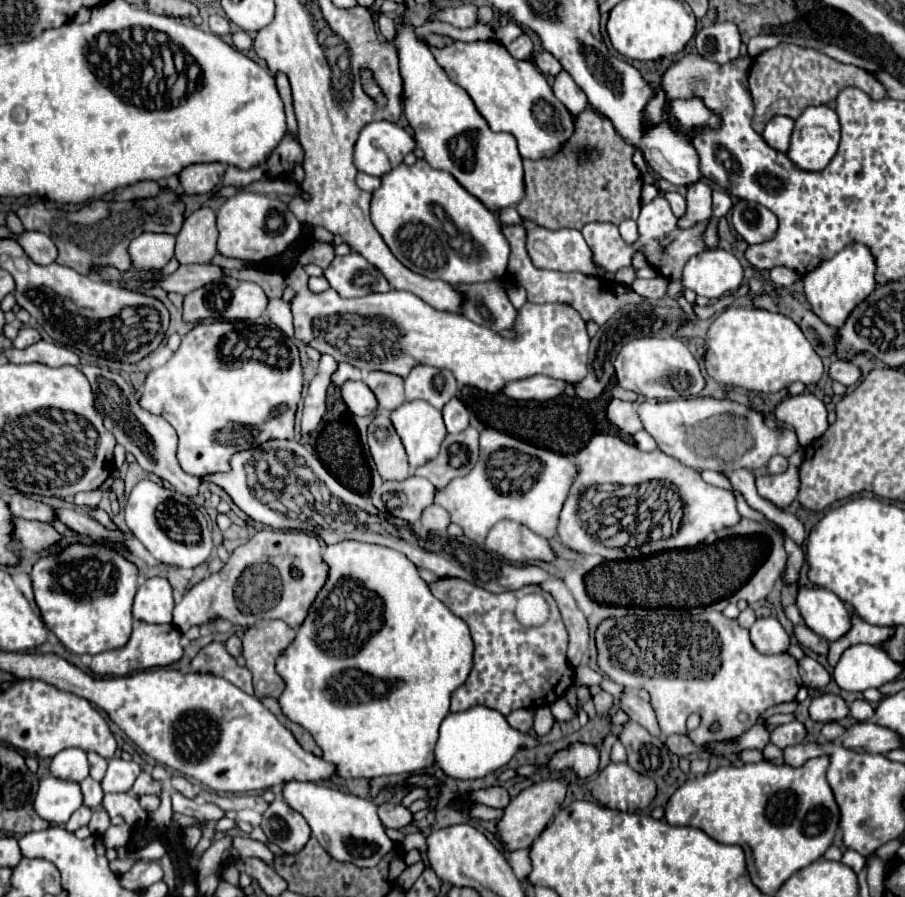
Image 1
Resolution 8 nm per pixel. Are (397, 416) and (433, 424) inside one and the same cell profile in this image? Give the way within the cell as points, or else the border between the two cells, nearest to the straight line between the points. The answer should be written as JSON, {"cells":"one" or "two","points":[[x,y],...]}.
{"cells":"one","points":[[415,413]]}

